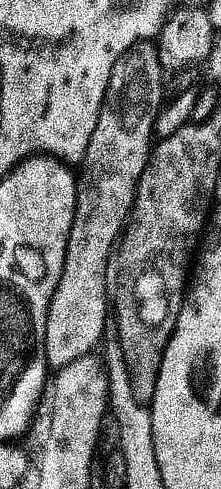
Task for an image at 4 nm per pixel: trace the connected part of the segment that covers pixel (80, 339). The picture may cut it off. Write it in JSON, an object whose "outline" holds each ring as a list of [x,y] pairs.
{"outline":[[[148,47],[133,48],[117,63],[105,95],[105,105],[101,107],[101,117],[95,126],[95,134],[91,138],[91,146],[87,150],[83,167],[80,169],[82,172],[79,172],[77,213],[73,230],[69,235],[63,278],[59,282],[53,304],[49,308],[49,321],[45,335],[47,364],[53,370],[63,369],[77,359],[96,353],[97,343],[105,336],[105,315],[111,312],[109,284],[105,281],[105,275],[109,272],[109,259],[112,256],[114,259],[115,249],[133,215],[133,205],[137,202],[137,187],[141,185],[143,174],[155,151],[157,117],[167,100],[167,95],[165,96],[166,65],[163,63],[163,57],[160,51],[148,52],[145,48]]]}

